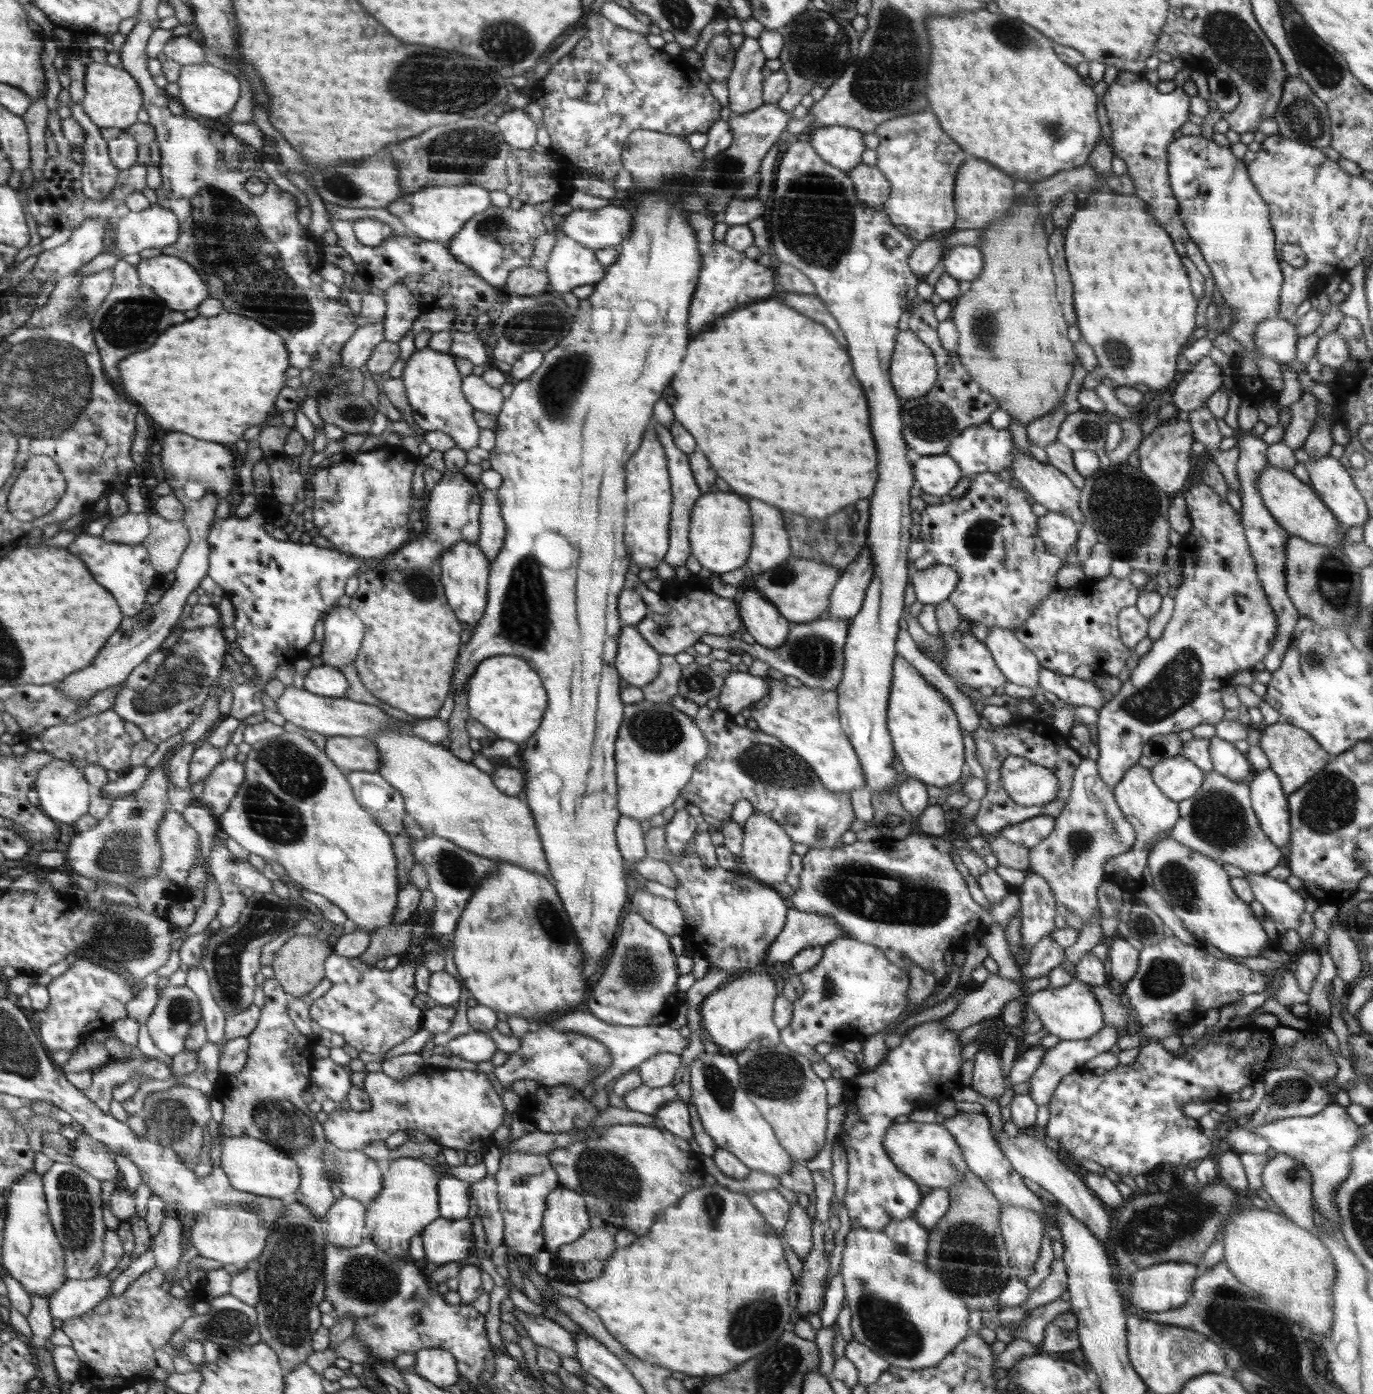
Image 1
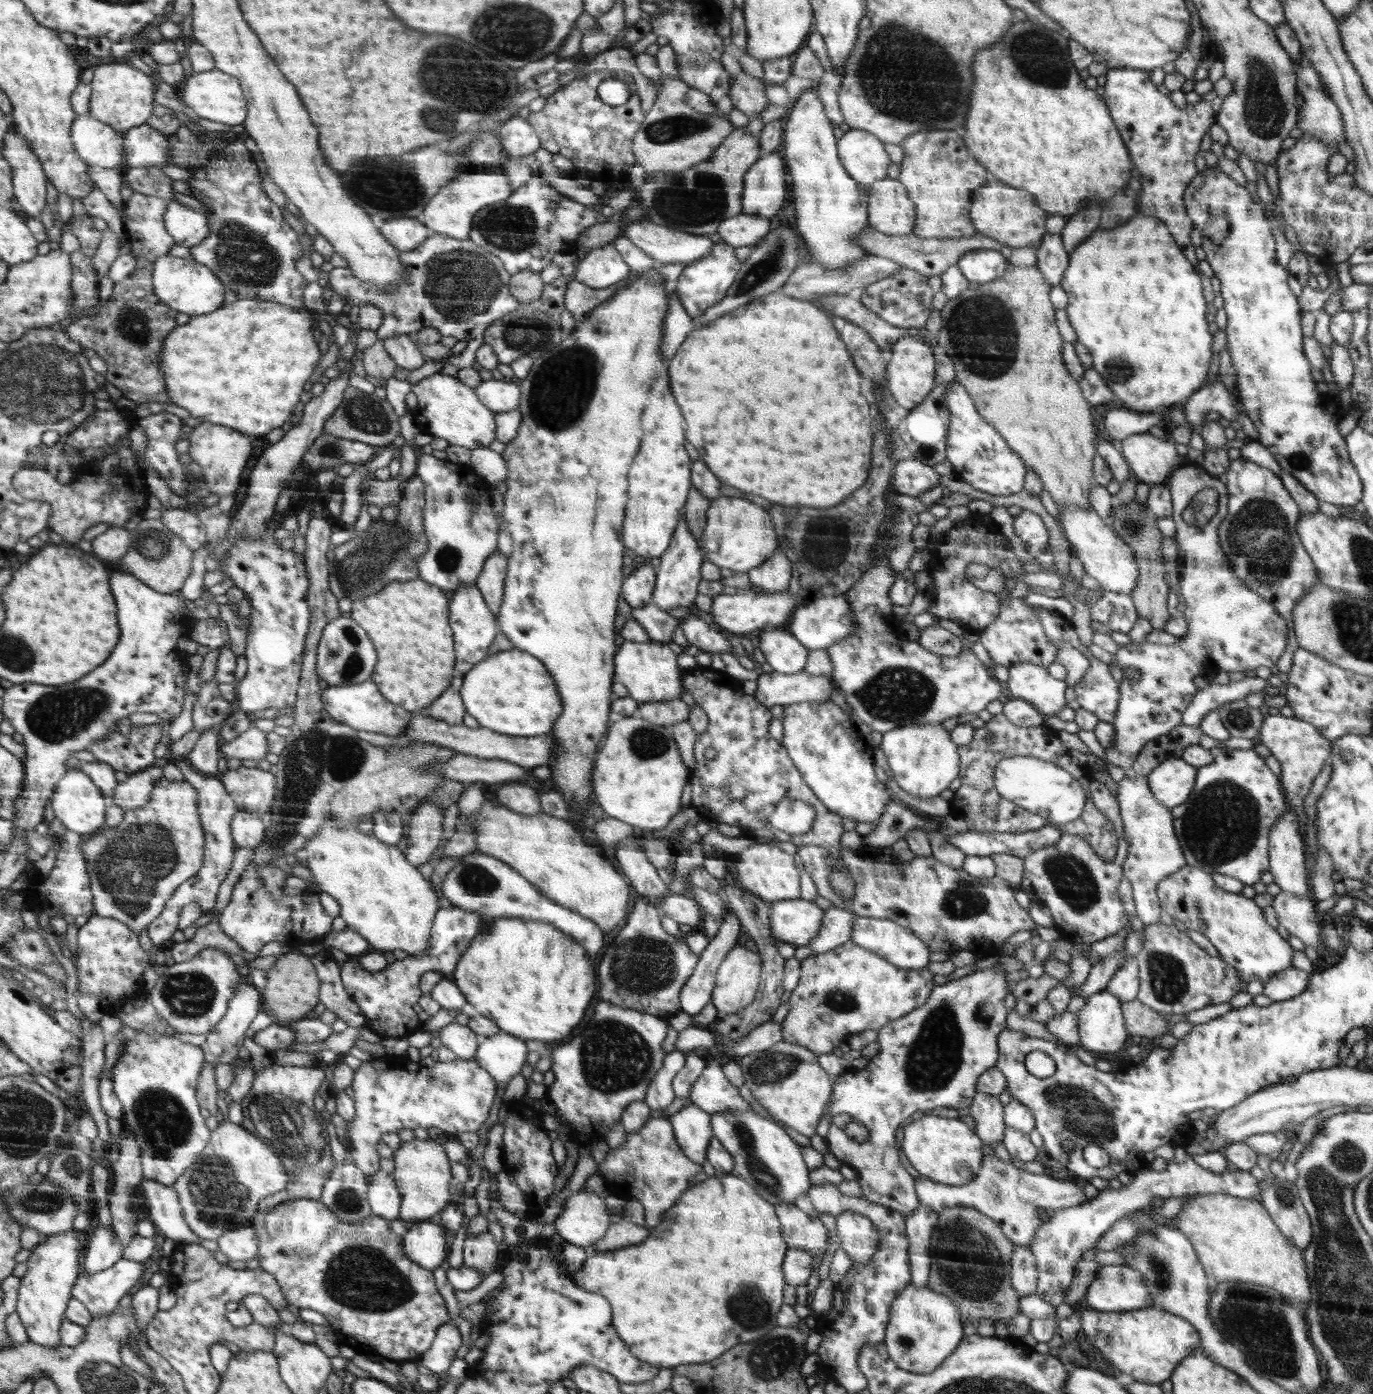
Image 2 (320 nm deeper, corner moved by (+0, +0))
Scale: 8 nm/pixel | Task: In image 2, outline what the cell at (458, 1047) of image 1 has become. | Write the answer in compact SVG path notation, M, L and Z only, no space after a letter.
M504 1031L479 1039L474 1060L497 1081L498 1094L501 1096L508 1082L520 1074L526 1062L529 1052L526 1043Z

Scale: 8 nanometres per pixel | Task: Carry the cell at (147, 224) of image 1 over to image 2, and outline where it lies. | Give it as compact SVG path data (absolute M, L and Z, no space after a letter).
M167 202L164 213L164 228L175 244L192 247L201 244L208 237L208 218L202 212L196 212L178 202Z

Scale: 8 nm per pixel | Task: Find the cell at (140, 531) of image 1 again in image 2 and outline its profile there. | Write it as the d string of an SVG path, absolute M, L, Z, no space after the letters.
M112 527L96 537L92 542L94 553L110 564L118 561L121 556L126 554L130 543L132 543L132 536L125 527Z

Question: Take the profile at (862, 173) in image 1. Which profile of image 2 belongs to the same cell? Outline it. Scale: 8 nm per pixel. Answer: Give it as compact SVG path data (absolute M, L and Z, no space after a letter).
M895 178L873 184L869 192L869 224L883 234L910 235L916 224L916 206L908 189Z

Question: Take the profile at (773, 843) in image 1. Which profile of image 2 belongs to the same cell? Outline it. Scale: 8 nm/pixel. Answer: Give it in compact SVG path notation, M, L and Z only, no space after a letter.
M770 840L739 848L734 857L737 859L739 884L746 891L753 892L769 903L800 898L800 874L794 866L794 858L782 852L778 846L772 846Z

